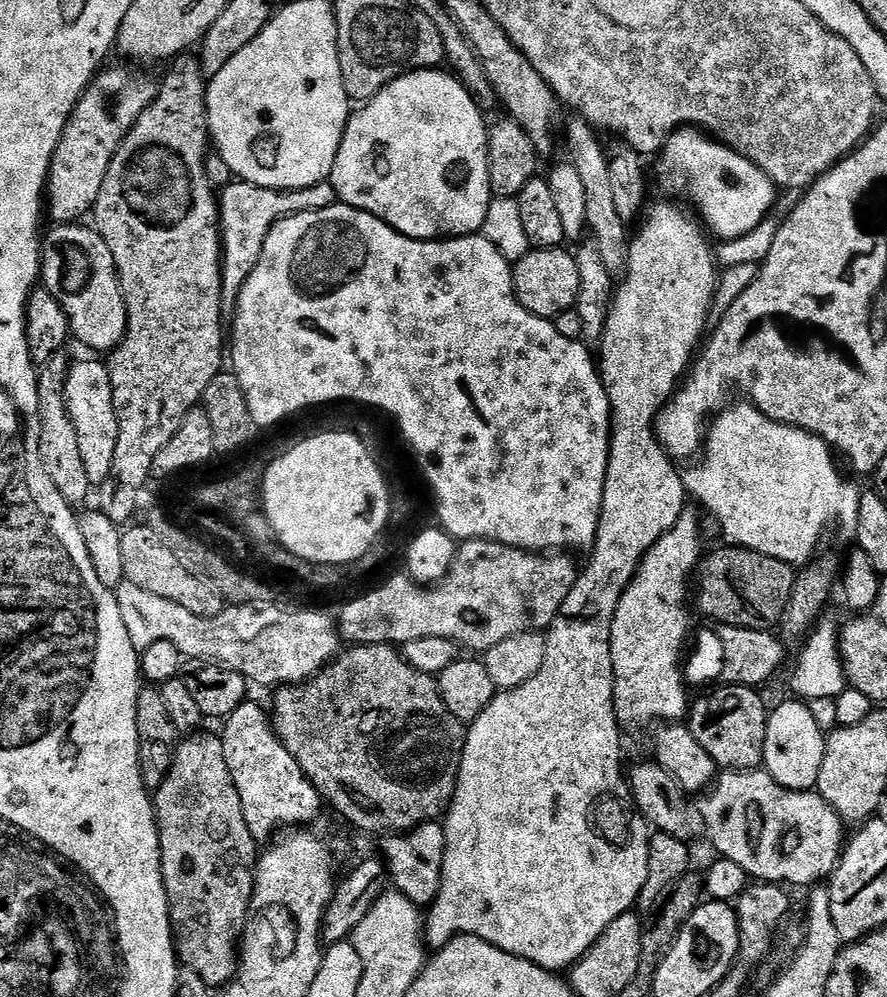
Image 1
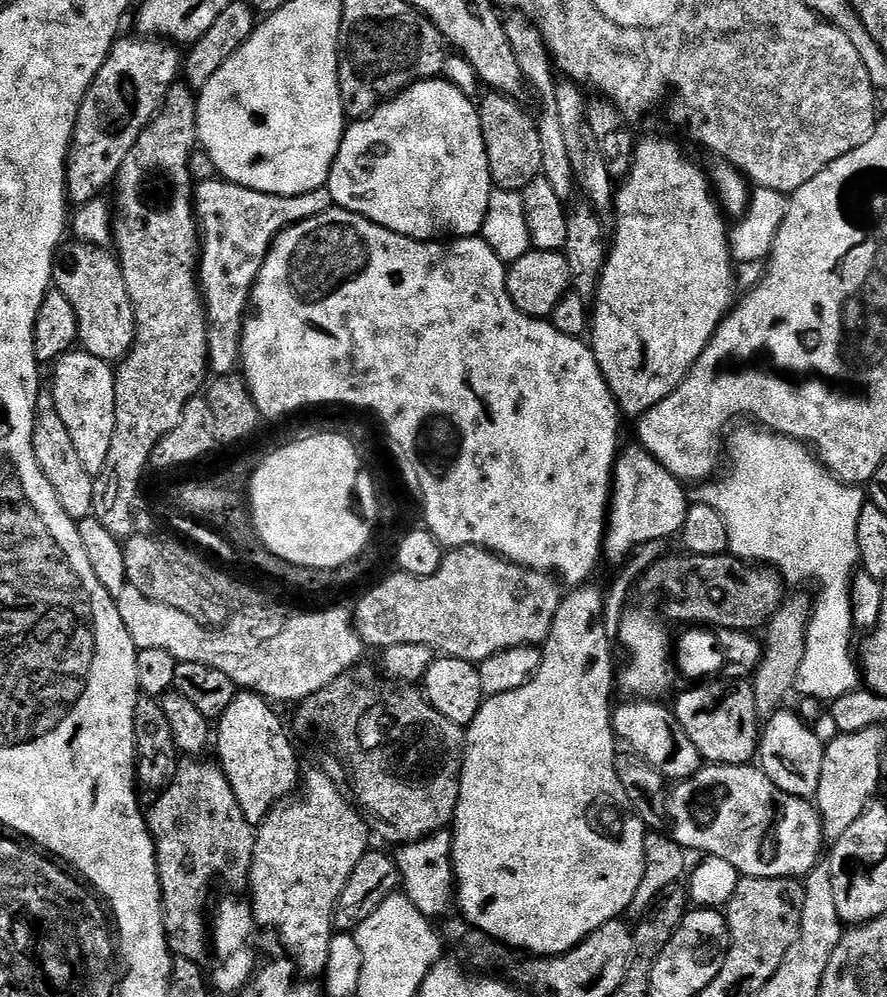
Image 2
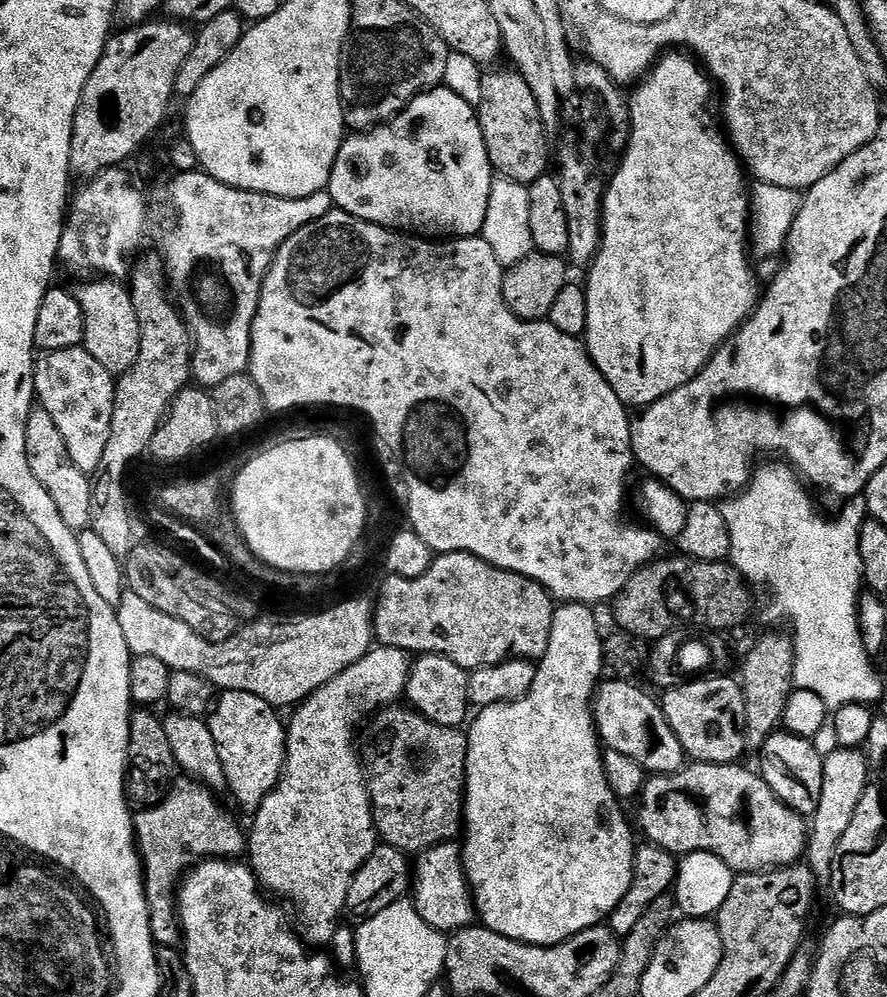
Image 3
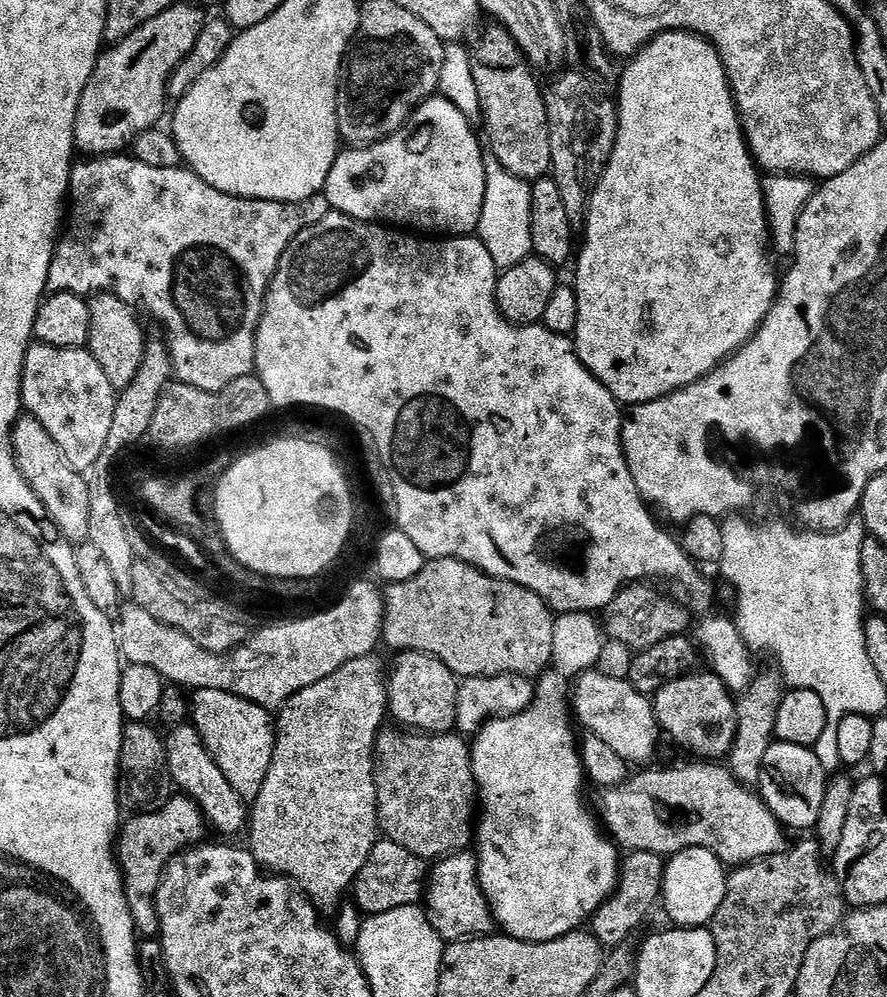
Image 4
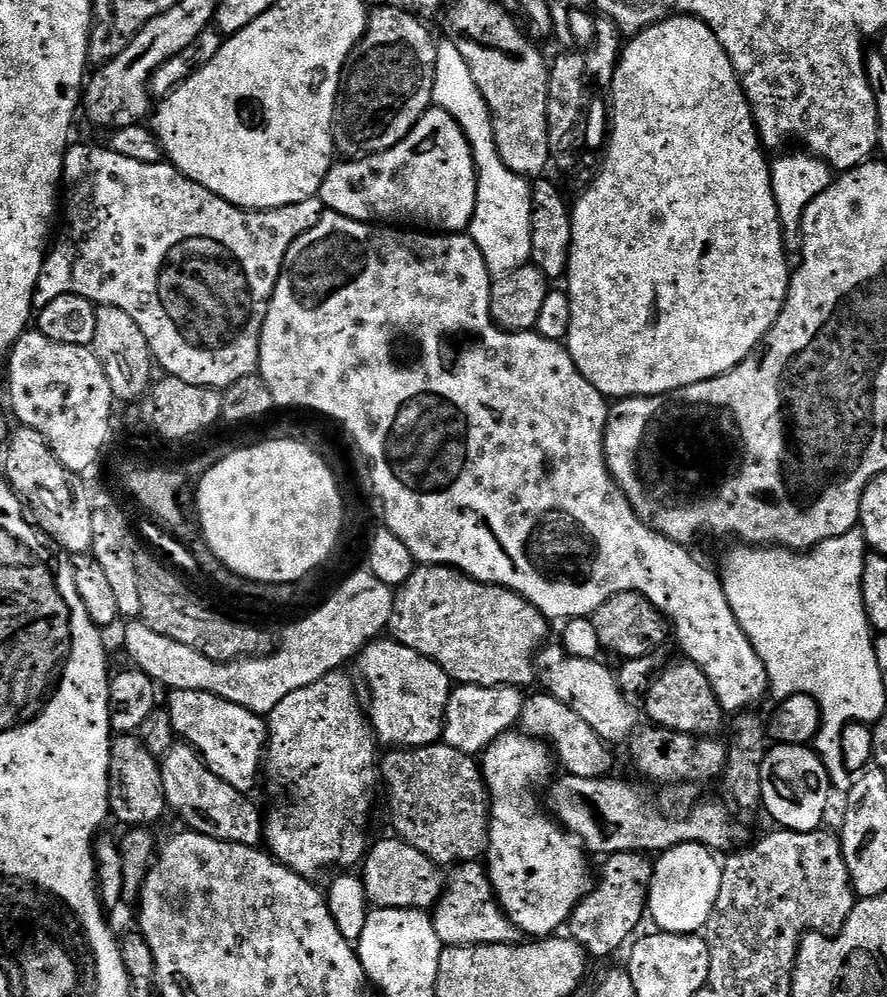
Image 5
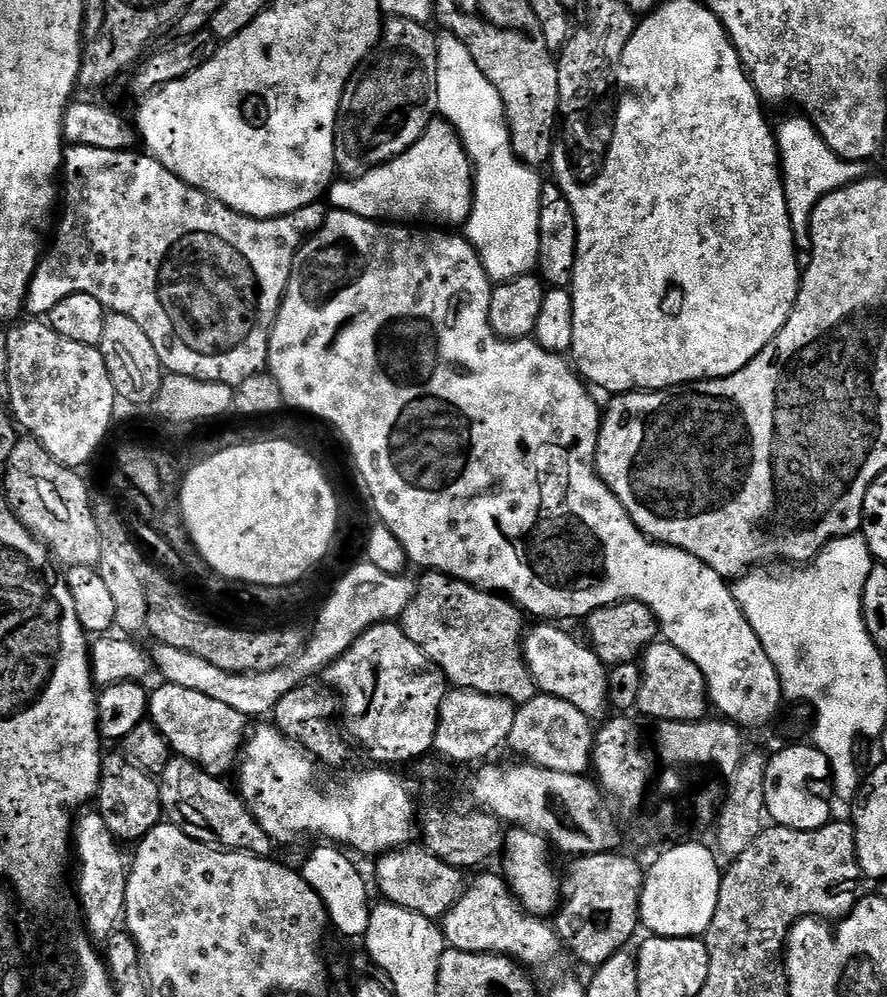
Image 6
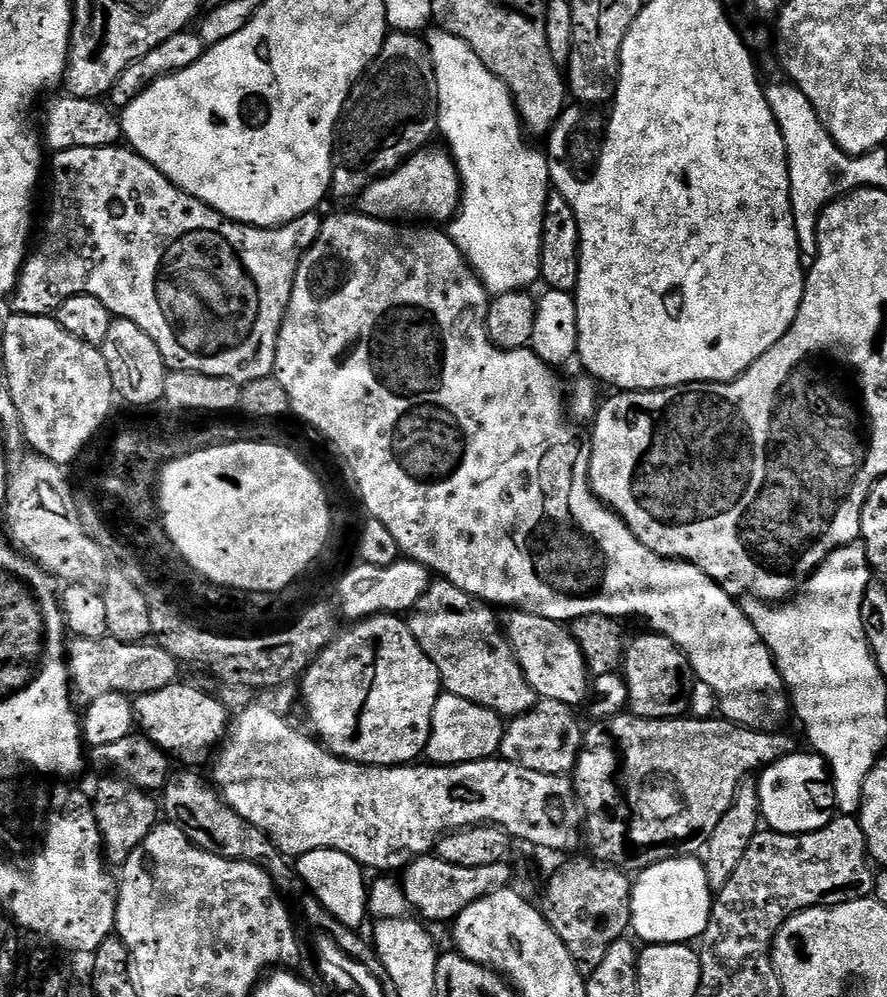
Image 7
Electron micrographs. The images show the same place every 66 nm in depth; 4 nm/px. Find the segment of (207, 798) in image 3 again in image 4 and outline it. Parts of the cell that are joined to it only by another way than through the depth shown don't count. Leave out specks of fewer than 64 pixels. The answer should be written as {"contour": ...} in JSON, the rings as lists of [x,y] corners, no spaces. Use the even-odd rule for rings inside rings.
{"contour":[[[173,795],[158,812],[132,814],[123,821],[118,833],[118,863],[124,873],[124,893],[141,937],[156,938],[160,934],[160,921],[156,915],[156,891],[164,871],[173,856],[203,841],[210,832],[199,806],[189,796]]]}

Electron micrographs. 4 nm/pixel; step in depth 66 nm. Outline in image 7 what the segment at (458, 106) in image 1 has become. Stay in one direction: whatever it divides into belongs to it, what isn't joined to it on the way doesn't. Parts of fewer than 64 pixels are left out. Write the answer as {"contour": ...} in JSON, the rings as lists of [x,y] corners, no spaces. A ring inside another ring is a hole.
{"contour":[[[429,146],[409,156],[399,168],[372,181],[358,197],[359,211],[376,220],[393,222],[451,221],[460,207],[460,172],[443,147]]]}

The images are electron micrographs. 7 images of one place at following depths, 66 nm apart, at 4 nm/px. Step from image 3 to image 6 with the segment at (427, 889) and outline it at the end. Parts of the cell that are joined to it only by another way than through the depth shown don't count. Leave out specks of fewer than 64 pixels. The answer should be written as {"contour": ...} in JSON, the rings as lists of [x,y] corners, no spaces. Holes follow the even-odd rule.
{"contour":[[[489,870],[471,877],[462,898],[442,918],[442,931],[448,948],[463,952],[493,952],[495,956],[511,956],[521,966],[544,968],[562,953],[560,936],[551,923],[524,911],[512,894],[503,875]]]}

